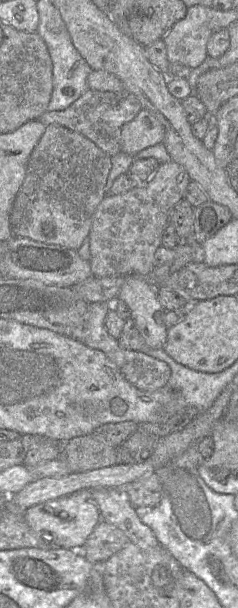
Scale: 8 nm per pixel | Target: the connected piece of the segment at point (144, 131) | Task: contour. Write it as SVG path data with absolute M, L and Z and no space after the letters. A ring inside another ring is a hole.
M142 108L136 117L121 131L121 152L135 156L141 150L162 143L164 126L149 110Z

